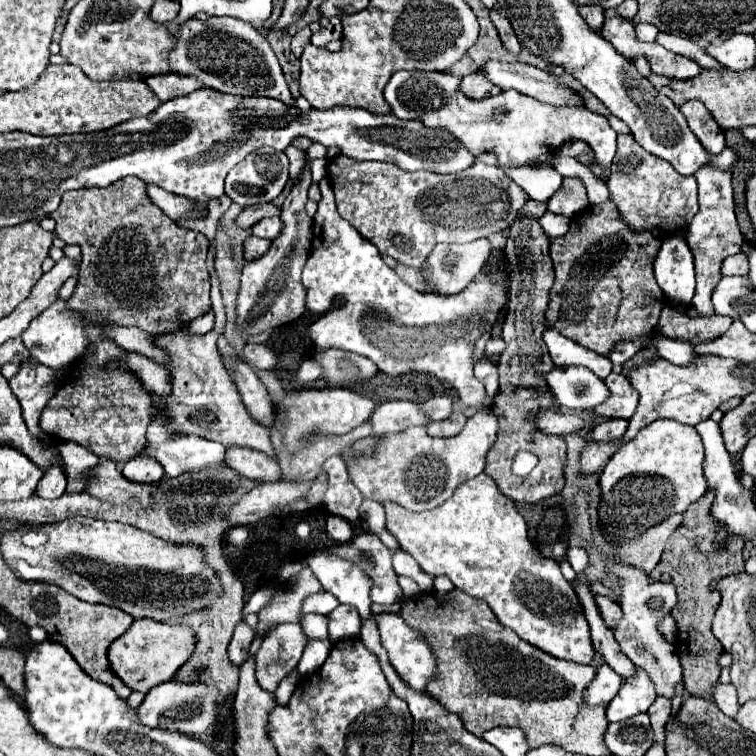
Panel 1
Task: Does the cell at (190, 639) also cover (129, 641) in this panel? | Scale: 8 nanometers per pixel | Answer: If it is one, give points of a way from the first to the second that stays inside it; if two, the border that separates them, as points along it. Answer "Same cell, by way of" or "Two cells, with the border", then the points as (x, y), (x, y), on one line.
Same cell, by way of (132, 634)

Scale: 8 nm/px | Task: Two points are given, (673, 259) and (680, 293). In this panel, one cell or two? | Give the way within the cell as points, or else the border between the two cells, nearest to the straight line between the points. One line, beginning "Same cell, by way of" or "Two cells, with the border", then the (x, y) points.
Same cell, by way of (668, 276), (678, 278)

